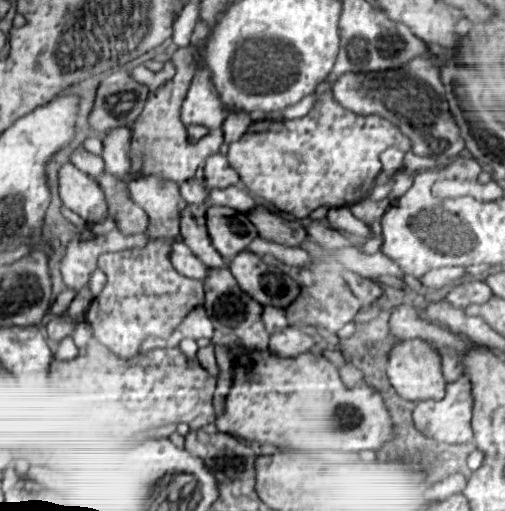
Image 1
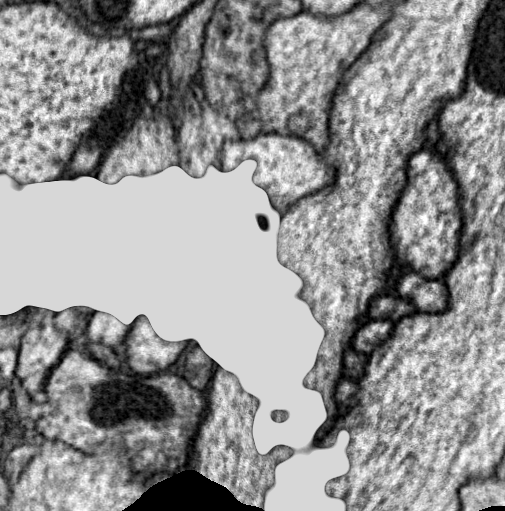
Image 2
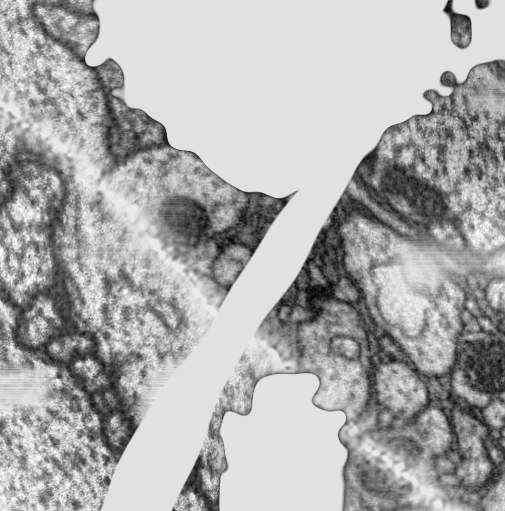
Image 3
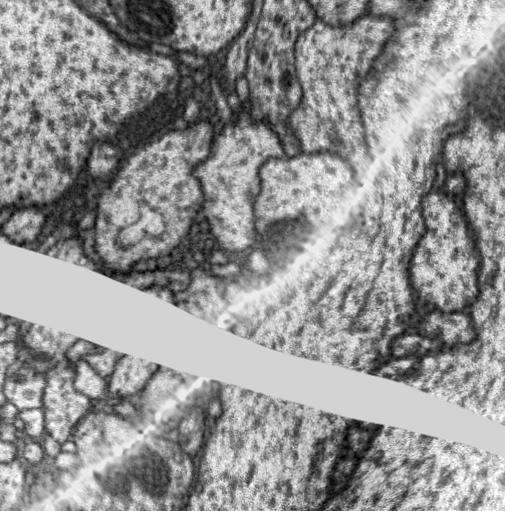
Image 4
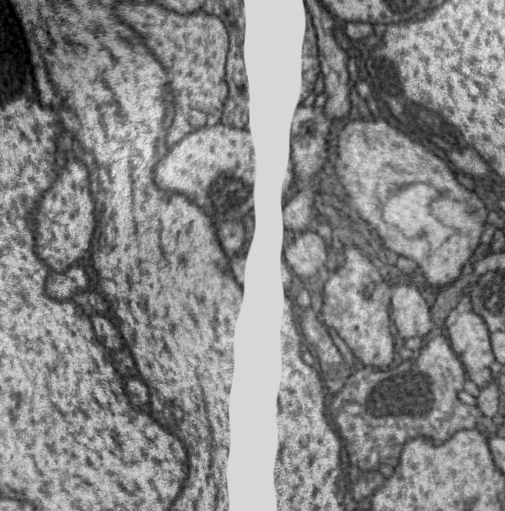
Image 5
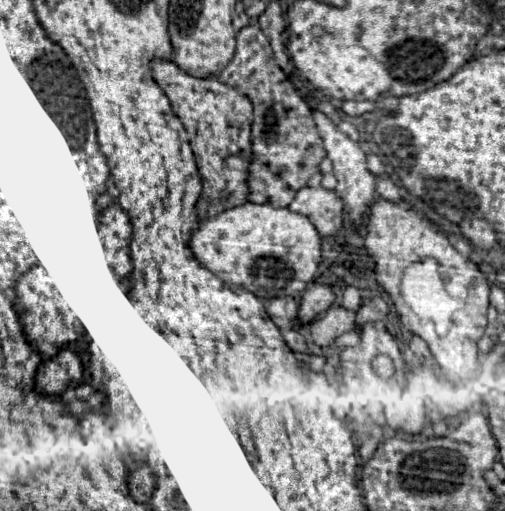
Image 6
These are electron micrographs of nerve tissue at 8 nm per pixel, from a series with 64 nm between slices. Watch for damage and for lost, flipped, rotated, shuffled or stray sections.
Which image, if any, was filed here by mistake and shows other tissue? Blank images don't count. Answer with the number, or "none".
1

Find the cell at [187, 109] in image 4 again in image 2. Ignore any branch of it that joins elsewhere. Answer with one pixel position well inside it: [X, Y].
[152, 95]

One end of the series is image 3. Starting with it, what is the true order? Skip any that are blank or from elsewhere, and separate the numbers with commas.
3, 6, 5, 2, 4

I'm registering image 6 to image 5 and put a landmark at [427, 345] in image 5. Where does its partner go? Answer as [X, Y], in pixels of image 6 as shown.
[462, 419]

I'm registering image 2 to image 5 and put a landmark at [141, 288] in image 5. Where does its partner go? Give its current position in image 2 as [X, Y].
[330, 283]

